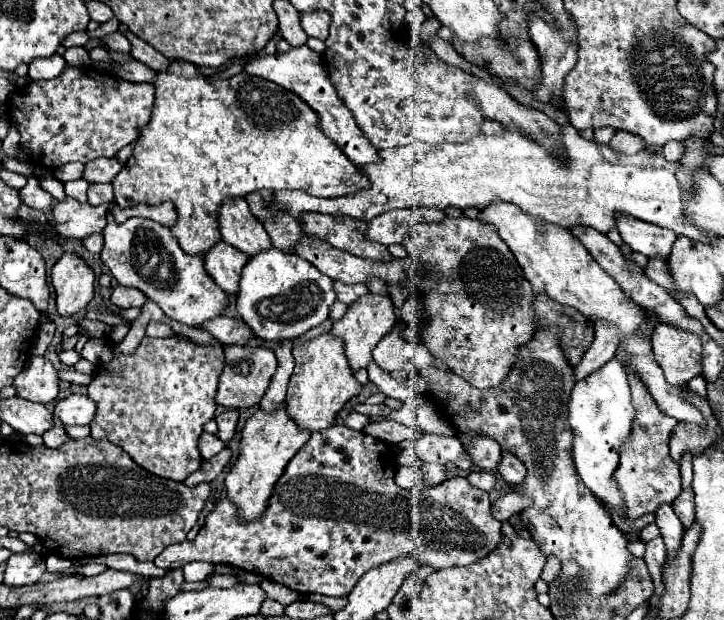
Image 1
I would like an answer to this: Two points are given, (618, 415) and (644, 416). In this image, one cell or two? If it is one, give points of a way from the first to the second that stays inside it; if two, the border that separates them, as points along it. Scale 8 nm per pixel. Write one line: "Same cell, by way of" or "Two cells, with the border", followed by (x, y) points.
Two cells, with the border (616, 470), (620, 463), (620, 450), (623, 446), (623, 441), (631, 433), (631, 427), (635, 420), (635, 408), (631, 401), (627, 369)

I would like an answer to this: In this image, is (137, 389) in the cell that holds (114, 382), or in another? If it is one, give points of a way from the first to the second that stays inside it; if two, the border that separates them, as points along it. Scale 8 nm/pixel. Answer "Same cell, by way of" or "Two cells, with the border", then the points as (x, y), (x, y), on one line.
Same cell, by way of (126, 383)

